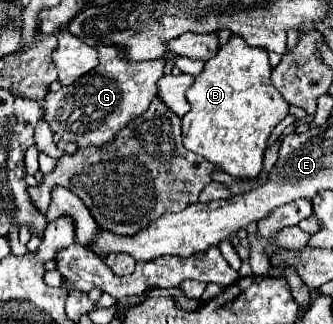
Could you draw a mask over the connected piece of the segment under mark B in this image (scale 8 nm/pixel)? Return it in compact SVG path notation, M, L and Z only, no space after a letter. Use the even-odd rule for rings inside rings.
M231 34L229 42L223 44L217 54L205 62L201 74L195 76L191 88L187 90L187 102L191 110L181 118L183 146L205 160L219 164L227 174L235 178L255 178L261 172L263 152L271 130L289 114L289 104L279 94L271 82L271 64L265 48L249 46L241 36Z

